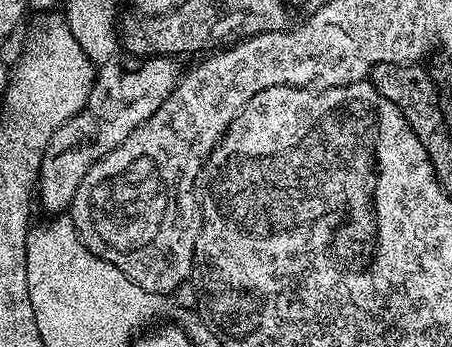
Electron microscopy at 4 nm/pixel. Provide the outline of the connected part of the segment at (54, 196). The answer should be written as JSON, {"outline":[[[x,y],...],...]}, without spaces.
{"outline":[[[160,55],[125,58],[103,62],[97,68],[88,101],[74,113],[71,119],[61,123],[56,129],[56,133],[52,133],[52,137],[48,141],[42,164],[38,170],[36,199],[37,202],[42,202],[44,210],[51,211],[49,213],[51,216],[58,217],[69,212],[70,202],[76,197],[76,189],[80,189],[80,181],[84,181],[88,169],[92,169],[92,165],[96,161],[100,161],[105,155],[112,153],[112,149],[116,149],[134,130],[140,125],[144,125],[144,121],[148,121],[148,117],[152,117],[152,113],[156,113],[156,109],[160,109],[160,105],[164,105],[164,101],[178,86],[180,70],[178,71],[177,65],[174,64],[177,62],[173,58]]]}

